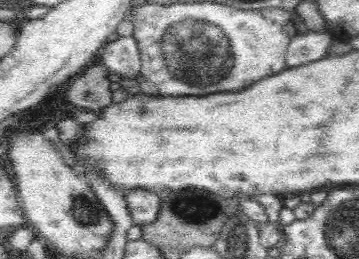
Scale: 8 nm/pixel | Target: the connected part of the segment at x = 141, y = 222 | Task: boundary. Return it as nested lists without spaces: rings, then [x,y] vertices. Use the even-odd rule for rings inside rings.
[[[134,189],[125,194],[124,200],[132,225],[143,226],[152,224],[159,215],[161,197],[146,189]]]

